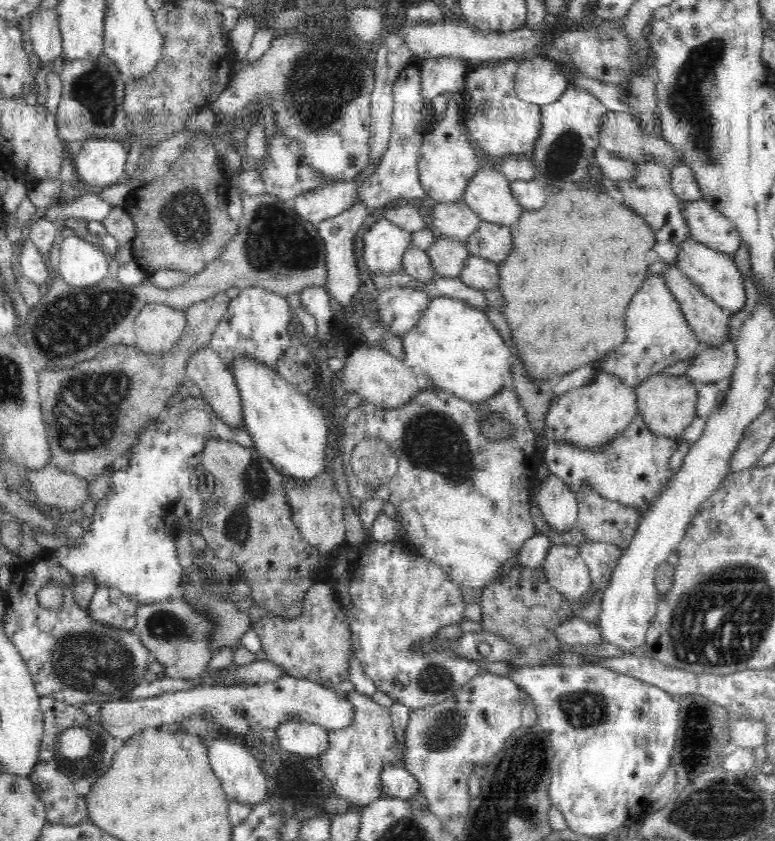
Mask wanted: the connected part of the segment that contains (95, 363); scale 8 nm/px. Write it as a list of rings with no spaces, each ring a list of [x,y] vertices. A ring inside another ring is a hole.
[[[221,293],[184,309],[186,326],[164,356],[144,353],[134,345],[120,343],[104,348],[93,360],[77,366],[39,370],[40,404],[51,463],[89,481],[112,466],[115,458],[128,453],[141,428],[164,415],[170,398],[186,378],[188,360],[196,350],[209,344],[229,302],[228,296]]]

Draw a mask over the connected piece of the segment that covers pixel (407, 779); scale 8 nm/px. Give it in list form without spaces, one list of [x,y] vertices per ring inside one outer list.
[[[387,764],[381,775],[383,796],[410,800],[420,794],[420,782],[407,772],[404,764]]]

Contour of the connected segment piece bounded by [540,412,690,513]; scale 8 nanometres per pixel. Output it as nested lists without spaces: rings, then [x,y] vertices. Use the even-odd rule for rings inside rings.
[[[640,412],[620,436],[598,448],[578,448],[569,442],[550,443],[542,454],[542,462],[551,474],[562,479],[568,488],[578,492],[584,484],[608,501],[640,510],[642,513],[666,490],[669,480],[678,472],[690,444],[682,436],[658,436],[644,423]]]

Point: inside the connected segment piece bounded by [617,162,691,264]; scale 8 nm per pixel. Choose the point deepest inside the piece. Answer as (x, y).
(649, 194)

